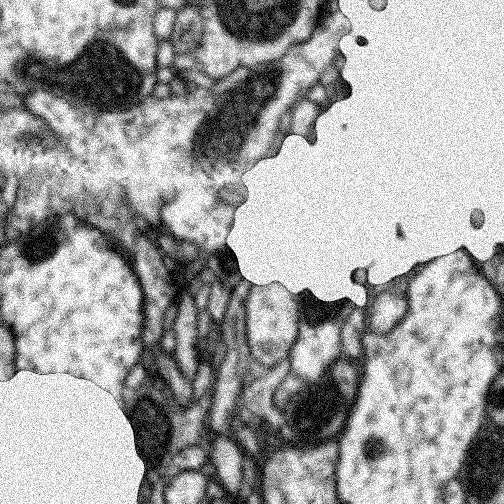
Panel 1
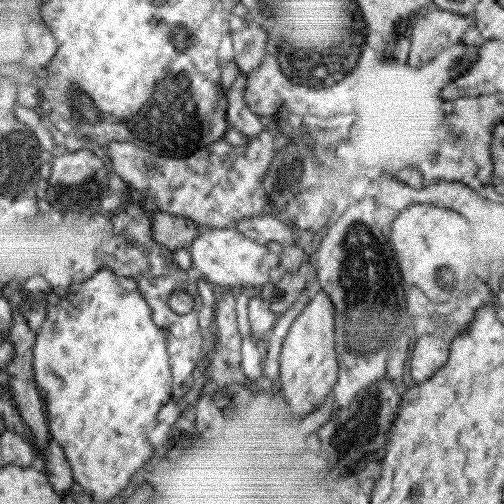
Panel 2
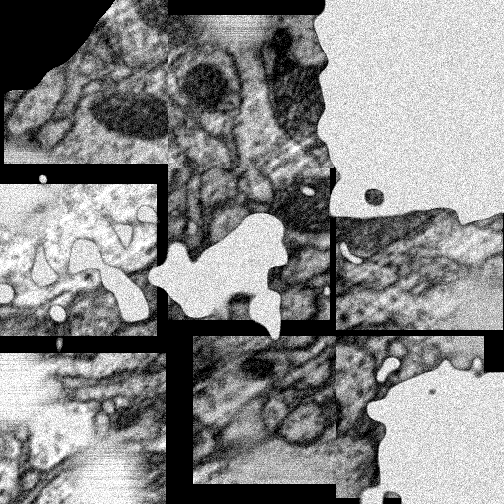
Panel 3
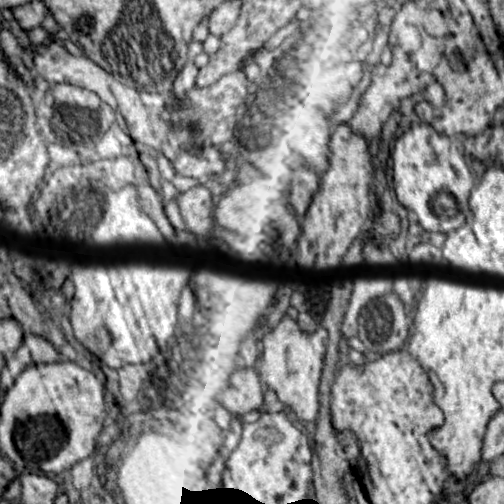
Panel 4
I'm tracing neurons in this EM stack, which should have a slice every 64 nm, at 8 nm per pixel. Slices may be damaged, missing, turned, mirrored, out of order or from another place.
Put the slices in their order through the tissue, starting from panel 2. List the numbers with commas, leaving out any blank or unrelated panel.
2, 1, 3, 4

